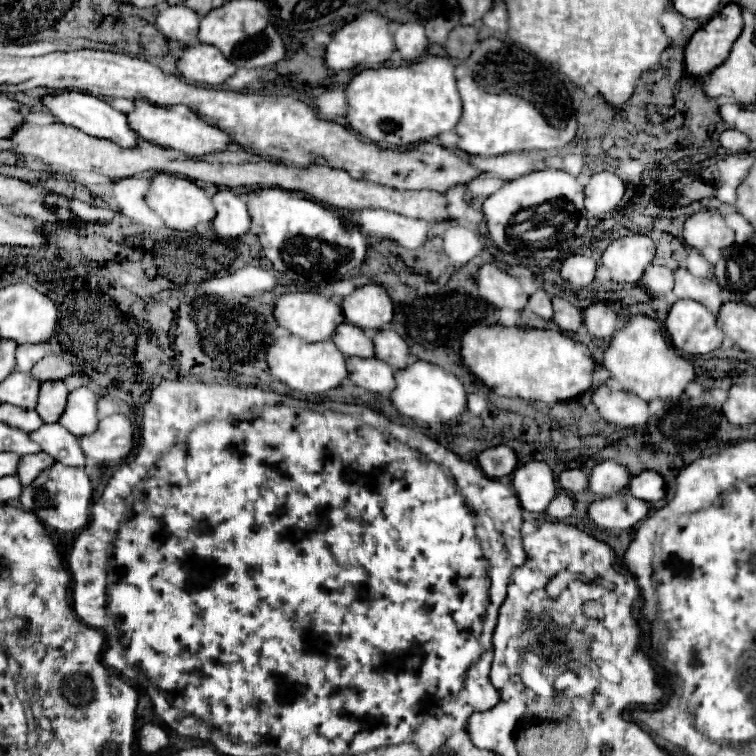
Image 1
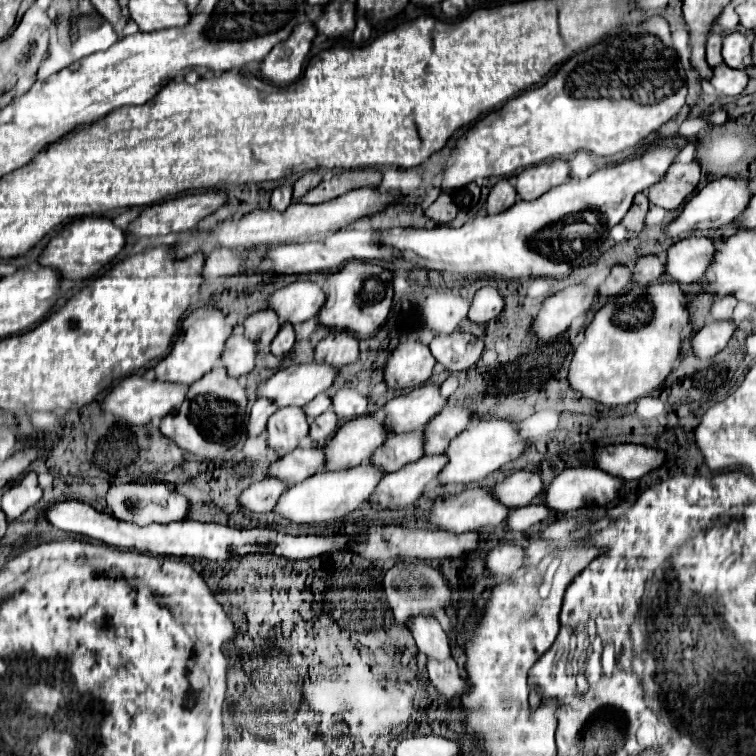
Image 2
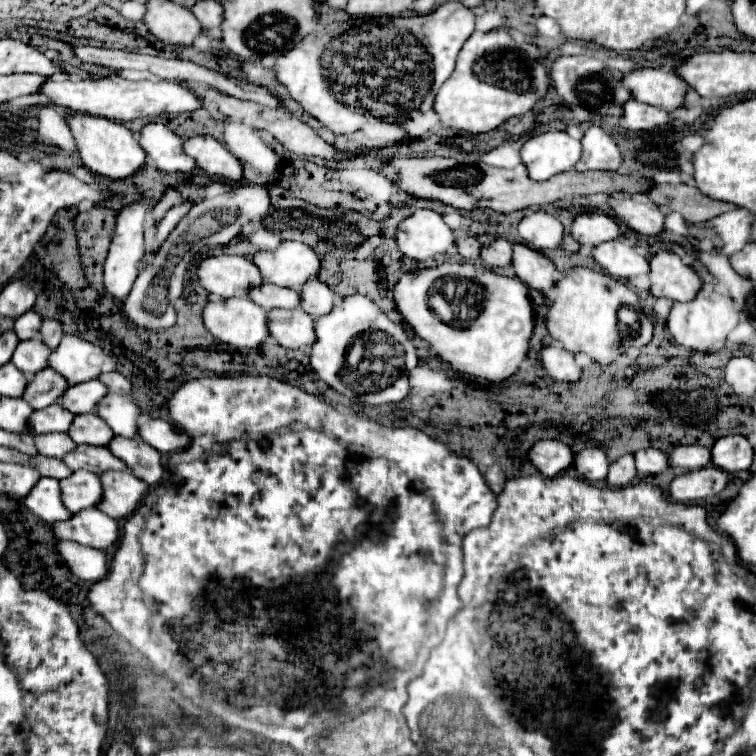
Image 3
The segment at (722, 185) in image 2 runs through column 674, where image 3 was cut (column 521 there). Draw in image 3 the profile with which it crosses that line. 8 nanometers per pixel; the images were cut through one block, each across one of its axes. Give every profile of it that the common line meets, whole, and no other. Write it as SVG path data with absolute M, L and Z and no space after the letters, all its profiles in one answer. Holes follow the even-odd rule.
M536 210L520 220L518 232L530 248L544 250L560 246L564 236L564 226L556 220L556 216L544 210Z

